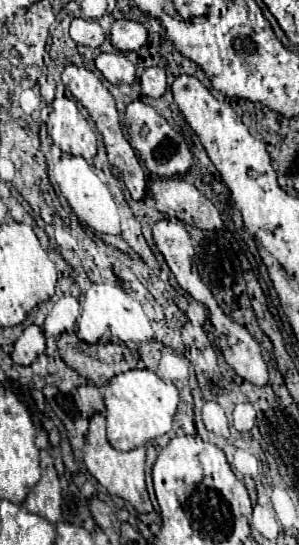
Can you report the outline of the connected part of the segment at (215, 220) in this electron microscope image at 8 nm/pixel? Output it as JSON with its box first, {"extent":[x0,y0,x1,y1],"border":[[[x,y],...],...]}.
{"extent":[150,179,224,231],"border":[[[154,179],[154,183],[150,185],[152,189],[152,197],[156,201],[156,209],[170,215],[170,211],[174,213],[174,217],[178,217],[180,221],[184,223],[192,223],[198,227],[198,229],[208,231],[218,231],[224,228],[224,222],[218,209],[214,207],[214,203],[210,199],[206,199],[192,183],[188,181],[182,181],[182,179]]]}

